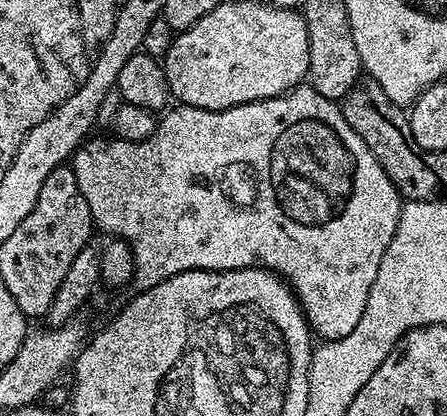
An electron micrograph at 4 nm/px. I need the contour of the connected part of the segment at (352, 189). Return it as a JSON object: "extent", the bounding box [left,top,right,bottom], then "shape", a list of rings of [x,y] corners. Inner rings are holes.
{"extent":[71,85,403,341],"shape":[[[302,85],[274,99],[260,99],[222,111],[177,105],[160,116],[154,132],[141,143],[116,137],[92,139],[82,143],[71,156],[75,181],[79,181],[79,193],[87,197],[87,209],[91,209],[94,224],[100,230],[102,227],[106,236],[126,239],[131,245],[135,257],[132,286],[137,287],[138,292],[151,289],[184,271],[234,271],[244,267],[263,267],[280,275],[292,287],[314,336],[322,335],[320,338],[325,341],[342,339],[351,333],[351,329],[355,329],[355,325],[359,325],[359,317],[363,317],[371,285],[379,273],[379,261],[383,261],[383,253],[387,253],[387,245],[391,245],[395,237],[403,197],[371,149],[363,145],[363,137],[359,137],[359,133],[347,125],[340,106],[334,100],[323,97],[311,86]]]}

